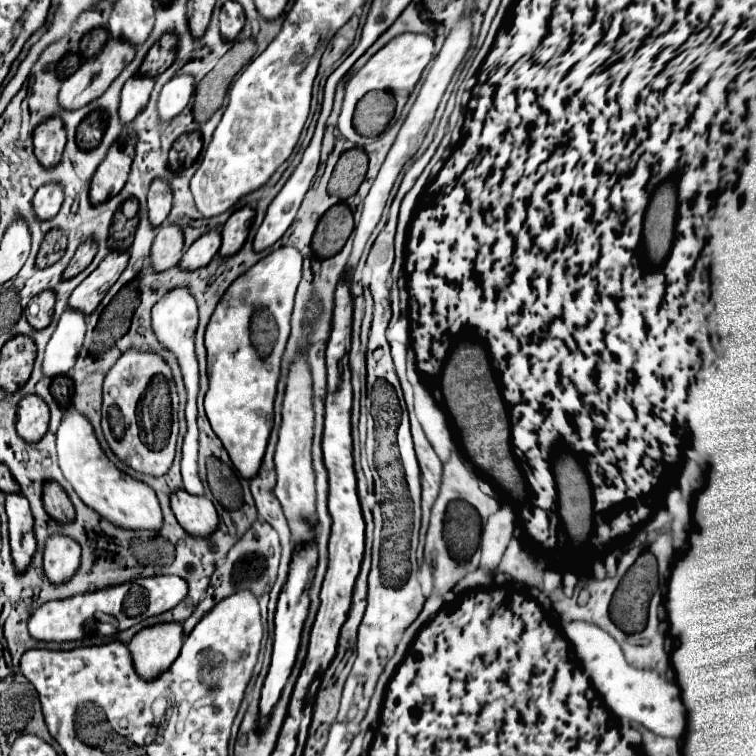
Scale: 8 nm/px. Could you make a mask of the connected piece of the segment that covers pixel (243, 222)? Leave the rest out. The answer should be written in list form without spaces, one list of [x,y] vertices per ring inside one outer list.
[[[243,207],[229,217],[229,221],[223,225],[223,245],[219,249],[219,255],[231,255],[241,249],[249,235],[253,217],[255,217],[253,207]]]

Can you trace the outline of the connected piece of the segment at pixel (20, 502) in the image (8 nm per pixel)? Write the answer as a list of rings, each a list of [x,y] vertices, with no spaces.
[[[13,493],[13,495],[7,495],[5,509],[9,517],[13,561],[19,571],[25,571],[37,547],[35,535],[33,535],[33,515],[29,509],[29,501],[21,493]]]

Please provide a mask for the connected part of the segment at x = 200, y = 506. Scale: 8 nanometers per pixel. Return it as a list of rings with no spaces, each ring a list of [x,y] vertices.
[[[177,489],[171,493],[171,509],[183,529],[195,537],[207,537],[207,533],[217,529],[217,511],[203,495],[191,495],[185,489]]]

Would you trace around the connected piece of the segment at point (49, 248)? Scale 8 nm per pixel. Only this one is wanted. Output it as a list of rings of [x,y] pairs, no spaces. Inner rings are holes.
[[[51,229],[45,235],[45,241],[41,243],[39,255],[37,255],[37,267],[49,267],[53,263],[57,263],[67,249],[67,237],[63,235],[61,229]]]

